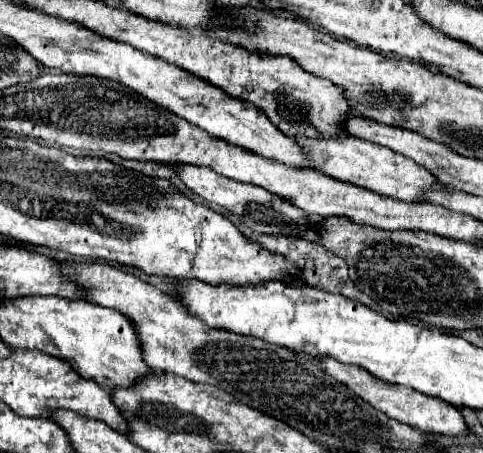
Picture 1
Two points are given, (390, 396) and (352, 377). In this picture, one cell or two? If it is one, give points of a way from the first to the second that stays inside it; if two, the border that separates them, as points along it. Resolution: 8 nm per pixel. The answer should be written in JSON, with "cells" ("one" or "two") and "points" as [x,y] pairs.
{"cells":"one","points":[[368,388]]}

